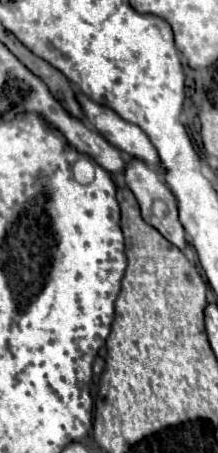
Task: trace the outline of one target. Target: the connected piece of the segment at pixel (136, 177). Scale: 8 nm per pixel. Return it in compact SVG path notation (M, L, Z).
M132 159L126 163L124 167L124 179L128 189L136 195L140 209L142 209L142 217L146 223L150 223L154 229L158 229L170 243L174 243L178 249L184 249L186 245L186 233L184 227L178 219L178 209L176 209L176 199L172 195L172 191L168 189L168 185L160 179L158 171L146 163L142 163L140 159Z

